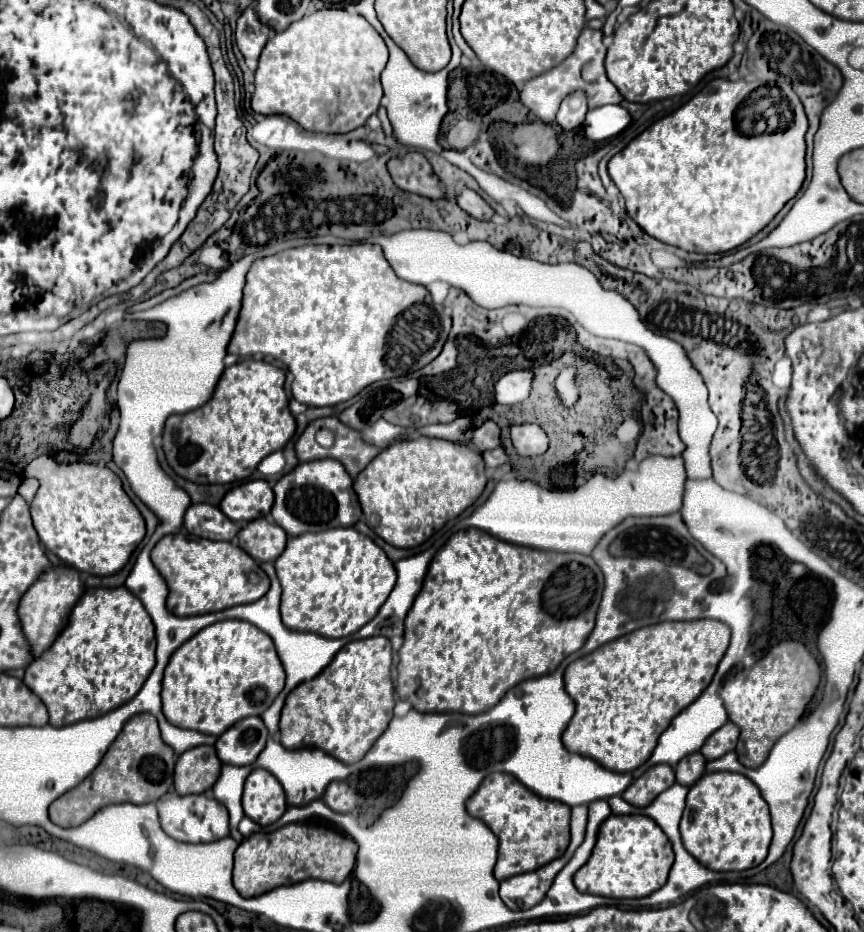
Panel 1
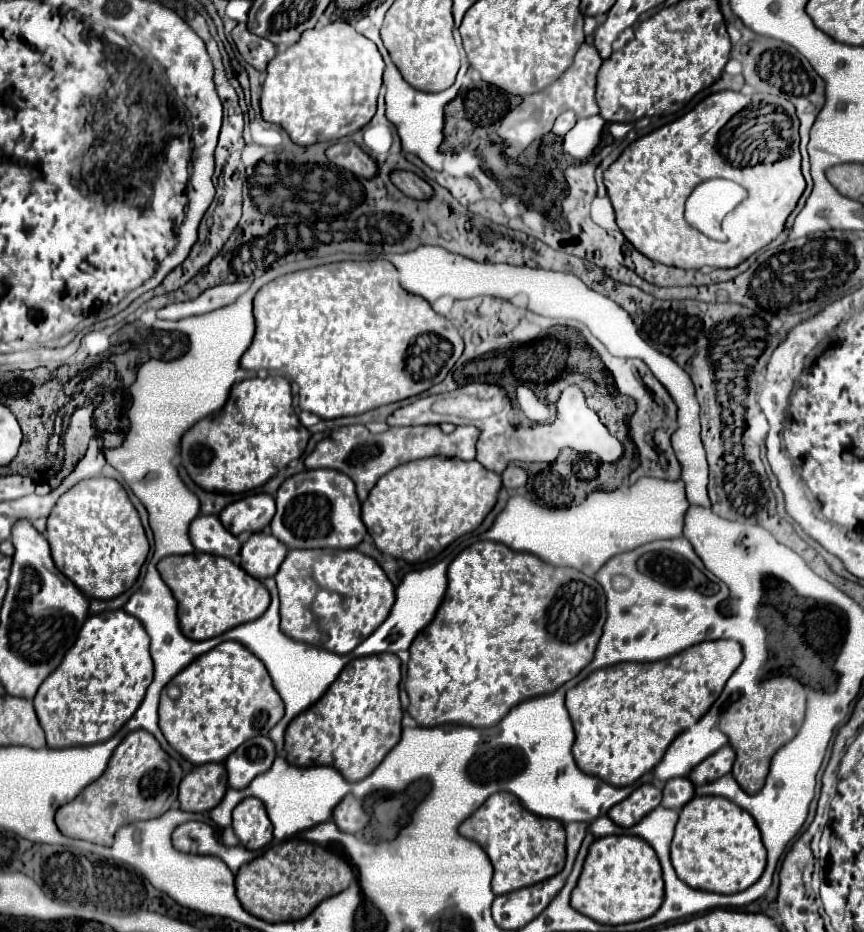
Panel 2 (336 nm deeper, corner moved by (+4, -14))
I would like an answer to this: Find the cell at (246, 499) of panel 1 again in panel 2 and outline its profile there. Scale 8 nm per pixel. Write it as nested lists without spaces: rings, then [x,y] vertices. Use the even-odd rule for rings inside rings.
[[[250,494],[238,502],[228,504],[220,512],[220,520],[234,534],[260,532],[266,528],[274,516],[276,504],[270,494]]]

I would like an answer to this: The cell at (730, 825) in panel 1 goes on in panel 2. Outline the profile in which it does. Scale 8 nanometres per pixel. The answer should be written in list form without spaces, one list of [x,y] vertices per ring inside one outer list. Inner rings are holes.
[[[694,796],[682,810],[672,840],[672,866],[692,888],[734,894],[752,886],[764,872],[766,848],[754,818],[722,796]]]

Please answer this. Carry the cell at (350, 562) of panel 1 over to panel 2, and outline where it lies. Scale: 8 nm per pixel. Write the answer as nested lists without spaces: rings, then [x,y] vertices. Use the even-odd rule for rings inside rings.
[[[290,550],[274,576],[280,592],[282,632],[294,640],[336,652],[352,652],[388,616],[394,586],[374,558],[358,550]]]

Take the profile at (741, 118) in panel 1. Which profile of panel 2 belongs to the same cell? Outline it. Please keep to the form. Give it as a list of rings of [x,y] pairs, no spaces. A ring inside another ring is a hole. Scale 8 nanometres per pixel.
[[[730,90],[710,94],[682,118],[632,142],[604,172],[604,184],[616,210],[618,228],[646,258],[684,270],[698,270],[702,266],[734,268],[770,244],[784,230],[788,214],[794,210],[806,188],[806,180],[800,172],[798,146],[794,144],[792,152],[788,154],[788,100],[772,94],[744,96]],[[710,178],[728,178],[748,190],[748,198],[727,214],[728,223],[735,224],[736,228],[730,228],[730,238],[726,242],[700,234],[684,220],[686,198],[700,182]]]

